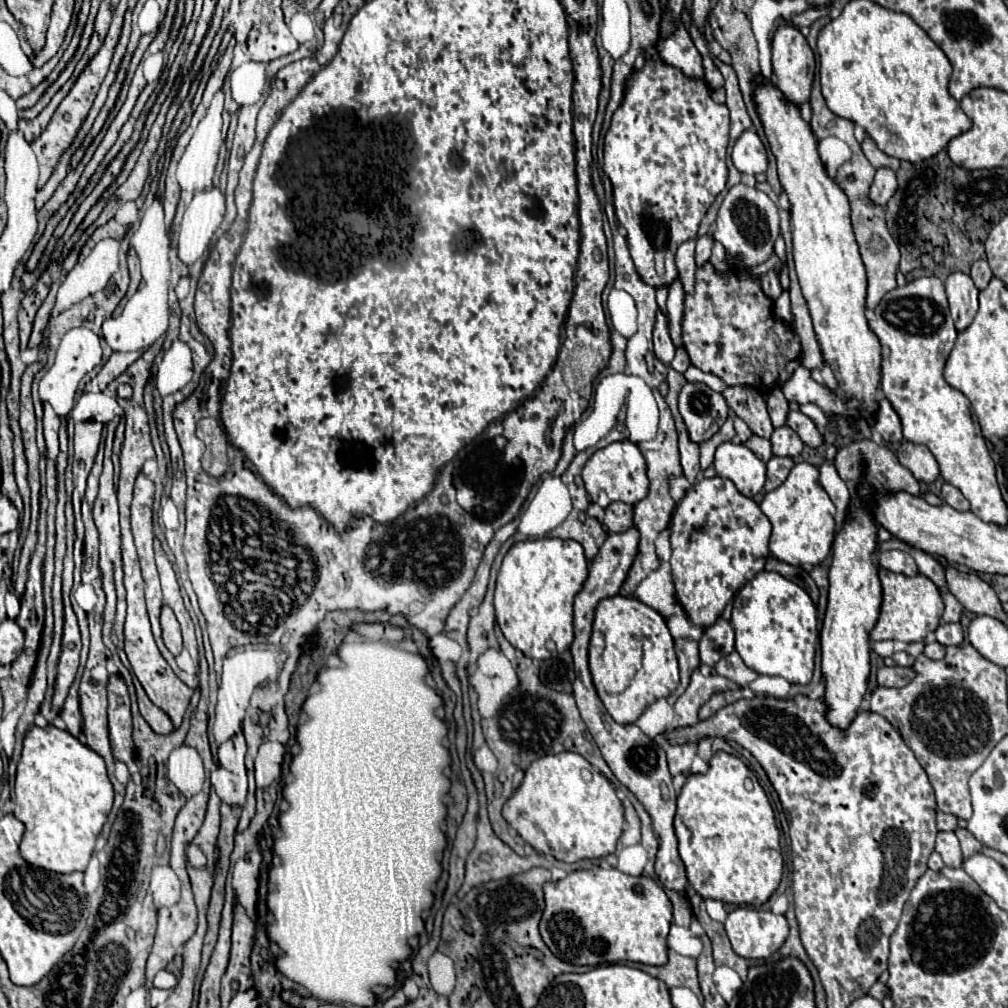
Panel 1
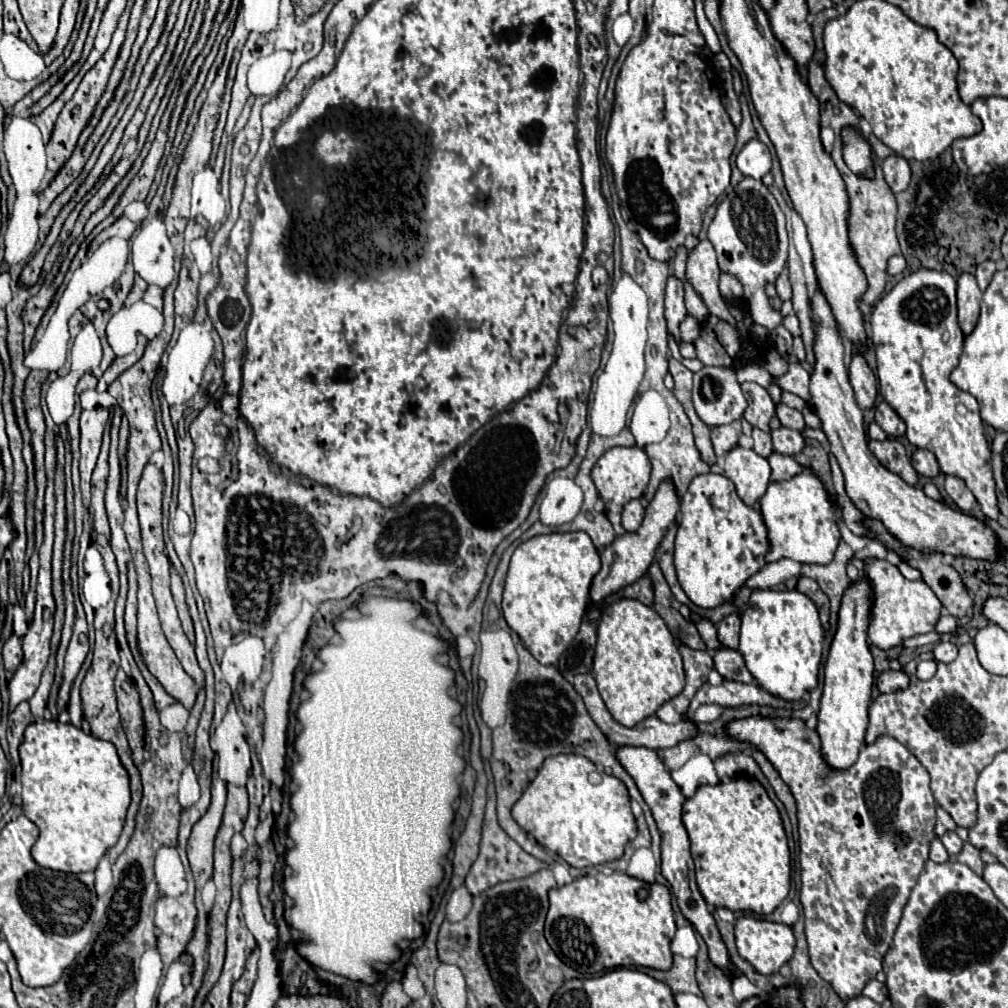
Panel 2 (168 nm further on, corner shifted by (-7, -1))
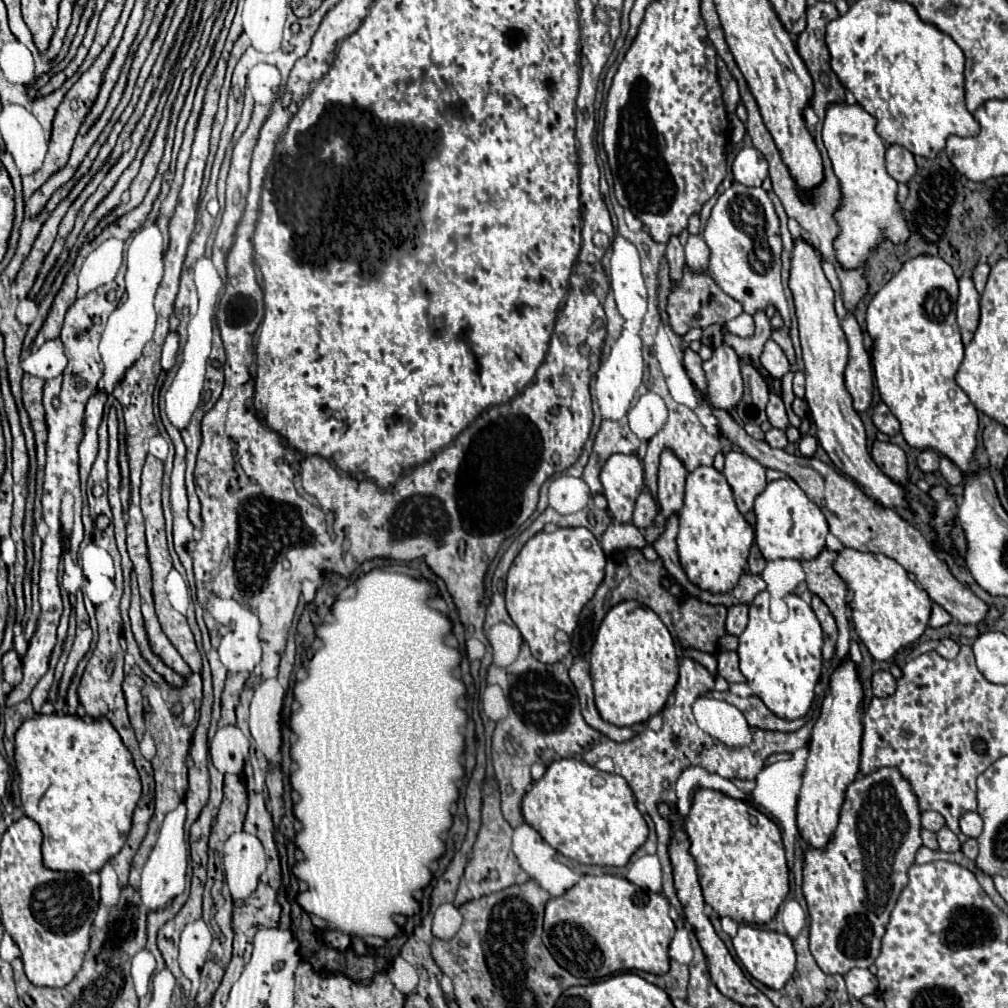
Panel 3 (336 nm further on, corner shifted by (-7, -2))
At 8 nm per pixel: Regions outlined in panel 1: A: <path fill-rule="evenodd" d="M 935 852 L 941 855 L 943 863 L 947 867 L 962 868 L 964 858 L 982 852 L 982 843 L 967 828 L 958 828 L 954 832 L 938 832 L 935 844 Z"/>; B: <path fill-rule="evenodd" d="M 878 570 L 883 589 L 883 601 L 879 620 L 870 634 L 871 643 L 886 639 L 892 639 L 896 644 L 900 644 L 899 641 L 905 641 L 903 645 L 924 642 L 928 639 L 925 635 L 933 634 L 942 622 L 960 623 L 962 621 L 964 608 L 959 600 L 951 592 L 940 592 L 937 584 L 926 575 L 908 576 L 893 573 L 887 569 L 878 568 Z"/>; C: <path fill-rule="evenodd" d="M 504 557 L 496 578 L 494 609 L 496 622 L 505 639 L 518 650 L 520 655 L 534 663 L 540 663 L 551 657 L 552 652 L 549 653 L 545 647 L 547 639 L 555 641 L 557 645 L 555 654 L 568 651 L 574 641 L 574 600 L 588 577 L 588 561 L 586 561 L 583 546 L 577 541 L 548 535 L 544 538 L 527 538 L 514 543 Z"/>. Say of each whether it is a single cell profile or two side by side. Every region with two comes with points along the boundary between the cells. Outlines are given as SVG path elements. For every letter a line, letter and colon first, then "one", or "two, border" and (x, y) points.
A: two, border (954, 831), (959, 845), (963, 858)
B: two, border (942, 592), (941, 598), (944, 602), (941, 615), (942, 621)
C: one

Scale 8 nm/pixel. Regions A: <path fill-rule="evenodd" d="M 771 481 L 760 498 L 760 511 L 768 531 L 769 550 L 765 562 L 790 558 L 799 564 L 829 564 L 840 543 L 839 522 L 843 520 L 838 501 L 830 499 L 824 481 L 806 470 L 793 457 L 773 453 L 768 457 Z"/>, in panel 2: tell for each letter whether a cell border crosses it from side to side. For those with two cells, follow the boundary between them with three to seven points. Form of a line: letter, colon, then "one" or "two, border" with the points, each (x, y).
A: two, border (805, 470), (796, 473), (788, 479), (771, 481)

